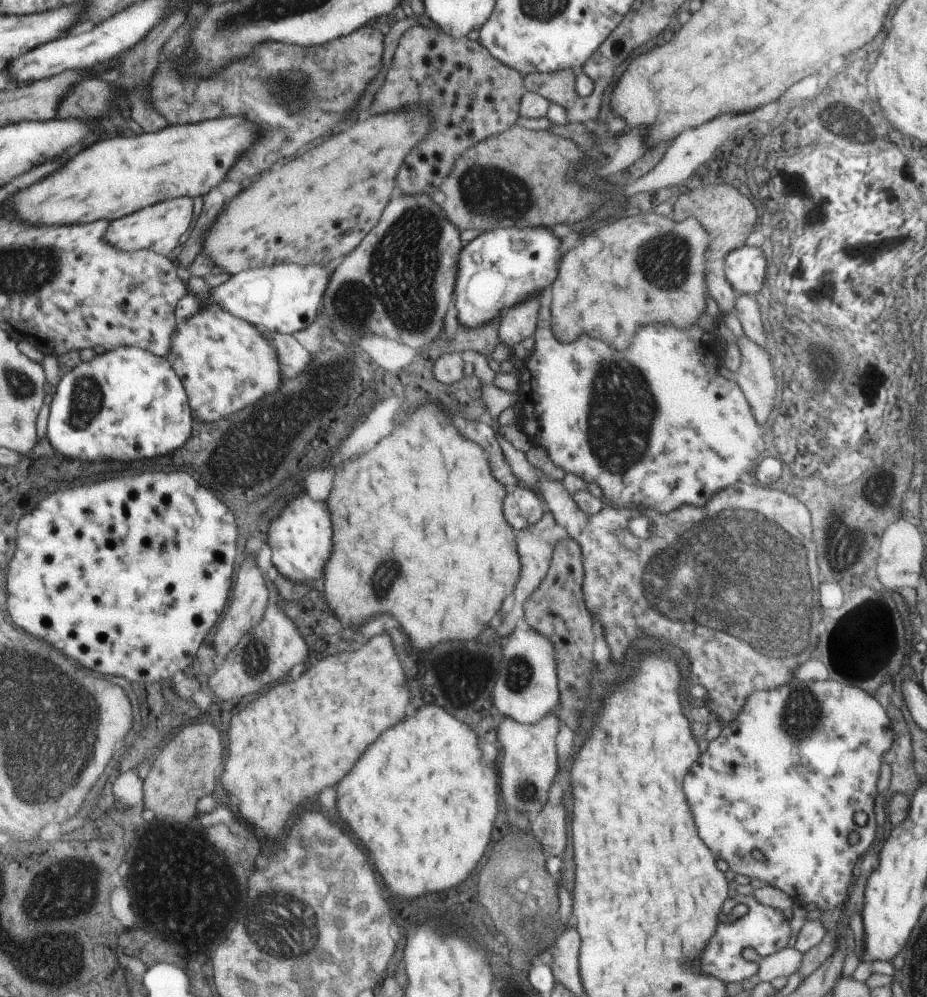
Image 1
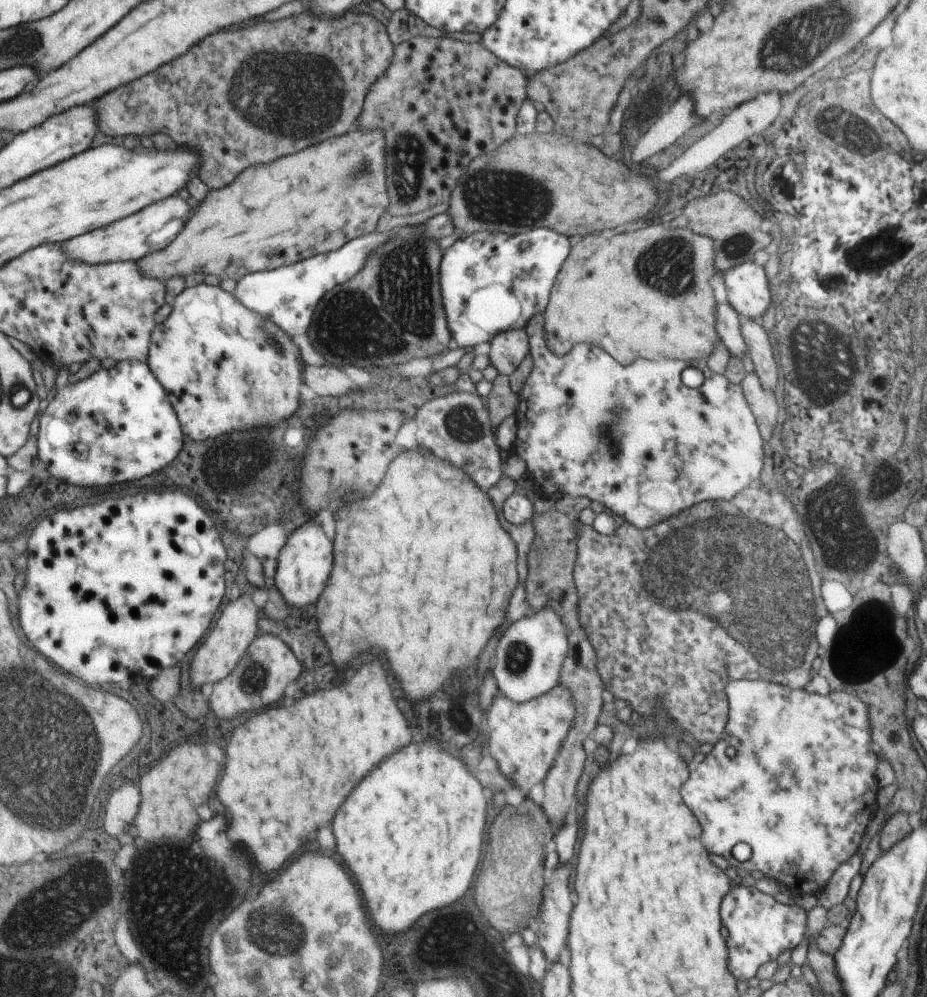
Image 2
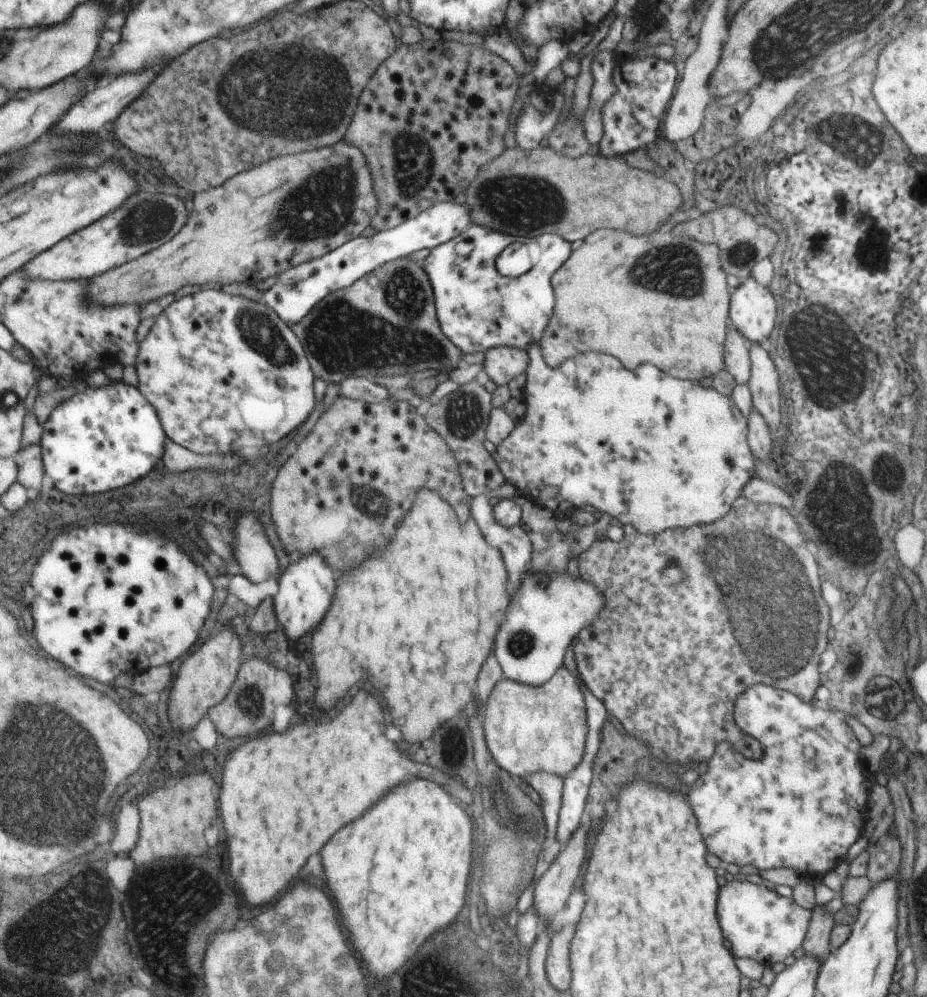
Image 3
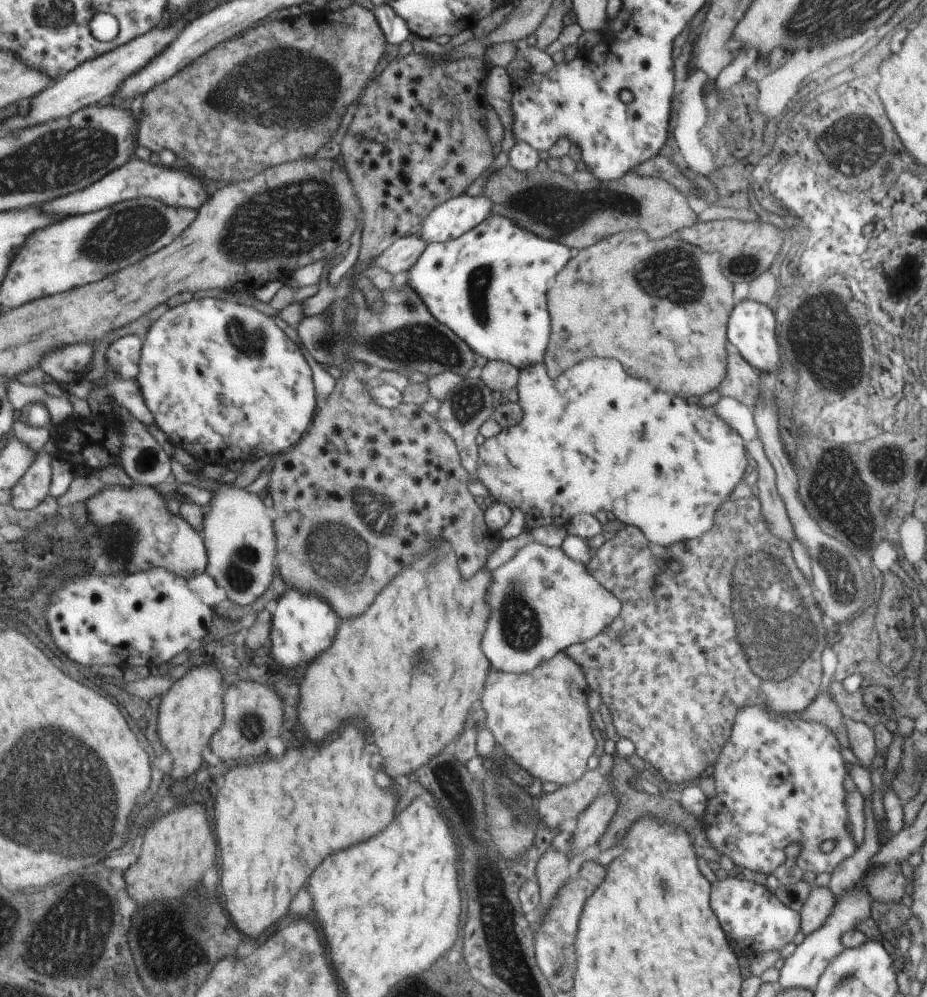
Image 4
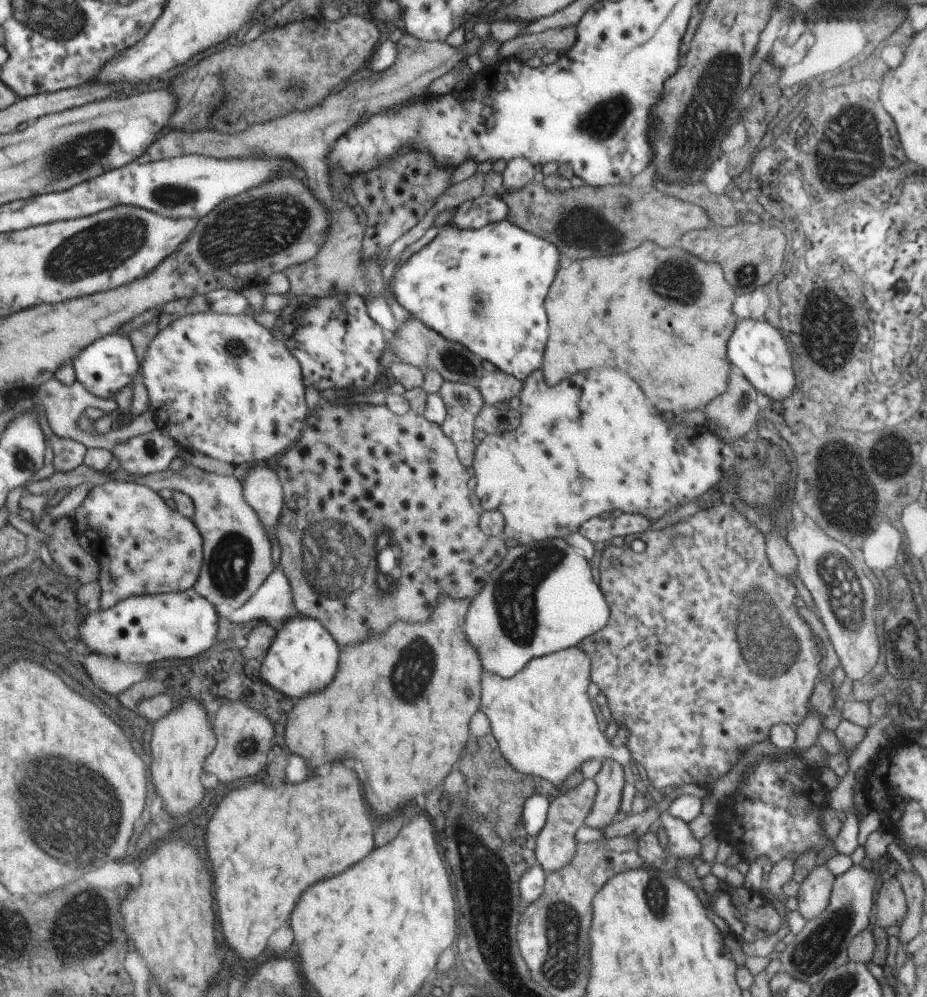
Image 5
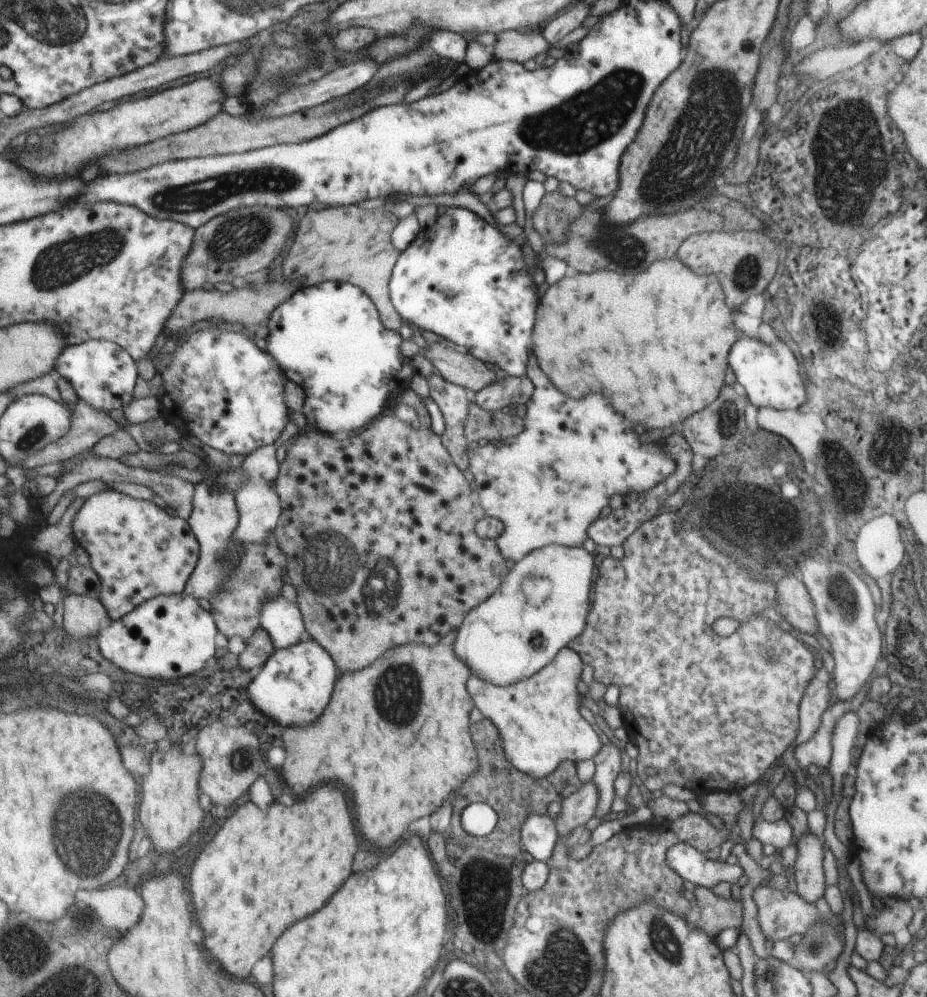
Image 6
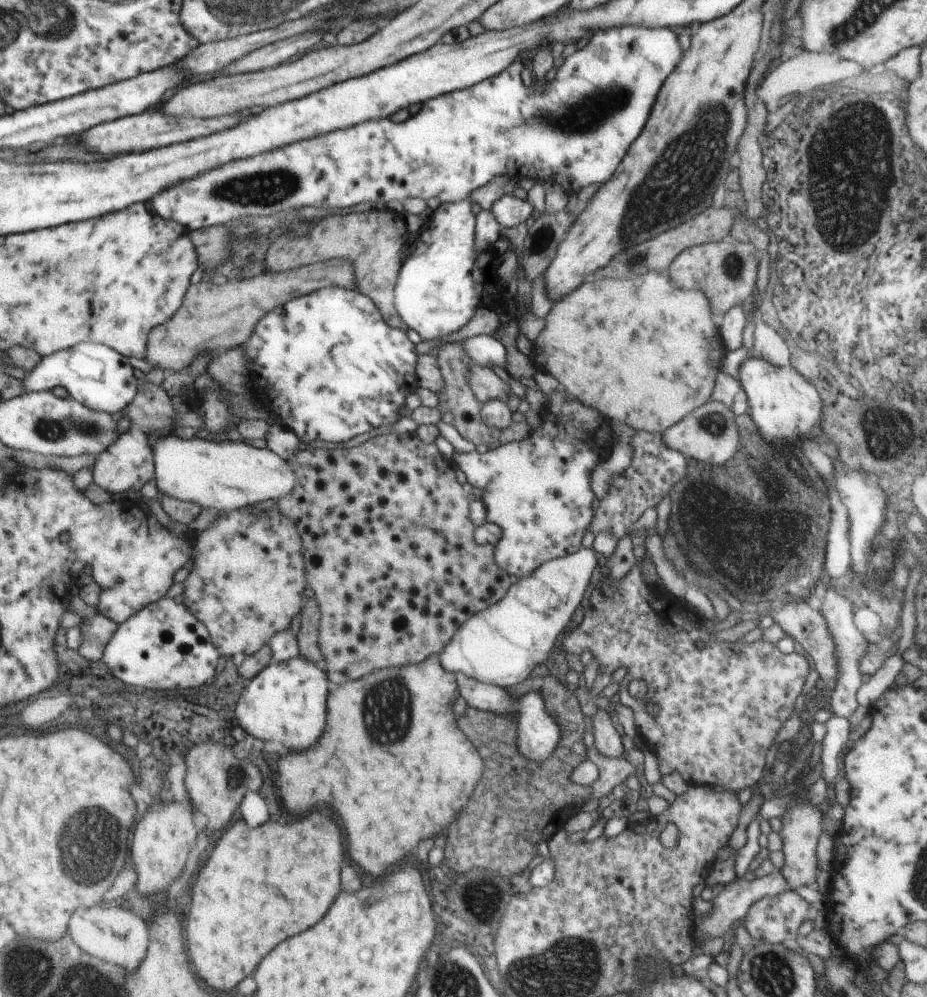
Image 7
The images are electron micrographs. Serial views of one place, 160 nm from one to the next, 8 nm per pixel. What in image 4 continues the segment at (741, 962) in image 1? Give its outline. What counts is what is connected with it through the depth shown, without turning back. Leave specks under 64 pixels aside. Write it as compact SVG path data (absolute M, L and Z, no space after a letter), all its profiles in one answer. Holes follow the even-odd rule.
M727 877L712 883L710 906L724 926L724 932L735 938L744 956L754 956L758 952L781 951L786 944L793 942L801 930L801 914L788 908L765 885L755 884L747 879Z

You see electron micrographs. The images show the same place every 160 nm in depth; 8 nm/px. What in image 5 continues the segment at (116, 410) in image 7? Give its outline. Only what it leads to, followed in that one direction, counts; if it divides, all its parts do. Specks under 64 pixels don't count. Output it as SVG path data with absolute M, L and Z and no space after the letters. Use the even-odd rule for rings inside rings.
M112 333L108 338L100 338L96 346L88 346L88 350L82 350L70 364L74 367L76 381L82 383L90 394L99 399L114 400L116 391L134 382L139 373L139 362L131 340L116 333Z

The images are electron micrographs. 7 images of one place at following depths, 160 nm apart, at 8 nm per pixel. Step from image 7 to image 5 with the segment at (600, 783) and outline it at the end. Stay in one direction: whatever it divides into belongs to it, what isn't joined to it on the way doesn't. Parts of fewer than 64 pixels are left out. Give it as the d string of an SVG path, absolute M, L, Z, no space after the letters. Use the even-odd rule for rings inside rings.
M594 779L584 780L566 794L552 798L549 803L547 819L544 828L535 838L535 857L546 874L550 874L567 865L575 856L576 830L585 824L585 818L592 810L597 795L597 782Z

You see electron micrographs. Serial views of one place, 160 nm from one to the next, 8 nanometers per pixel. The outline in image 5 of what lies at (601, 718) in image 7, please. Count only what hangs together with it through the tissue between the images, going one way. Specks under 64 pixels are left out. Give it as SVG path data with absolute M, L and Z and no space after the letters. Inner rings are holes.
M610 758L602 759L601 763L601 769L593 778L597 782L597 795L592 810L585 818L585 825L604 830L618 812L625 781L620 763Z

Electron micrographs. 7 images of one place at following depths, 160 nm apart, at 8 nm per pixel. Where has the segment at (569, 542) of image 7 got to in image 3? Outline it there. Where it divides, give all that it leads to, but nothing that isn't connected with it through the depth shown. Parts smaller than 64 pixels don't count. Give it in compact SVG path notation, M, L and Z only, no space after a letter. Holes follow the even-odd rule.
M535 343L528 345L526 351L529 363L525 370L527 379L521 399L524 400L527 409L520 422L516 422L516 428L496 445L496 451L491 455L505 482L513 484L519 494L530 497L538 505L552 510L551 502L554 500L558 500L560 505L568 502L572 504L573 509L584 509L590 504L598 511L602 510L612 518L618 519L622 524L631 524L641 534L660 534L668 529L689 529L720 520L732 508L734 501L742 495L747 482L752 476L756 476L755 459L747 439L748 420L741 416L731 396L721 395L714 388L702 388L698 381L672 378L650 364L642 364L636 370L628 372L616 358L608 354L586 352L566 360L560 368L552 368L543 359L539 345Z

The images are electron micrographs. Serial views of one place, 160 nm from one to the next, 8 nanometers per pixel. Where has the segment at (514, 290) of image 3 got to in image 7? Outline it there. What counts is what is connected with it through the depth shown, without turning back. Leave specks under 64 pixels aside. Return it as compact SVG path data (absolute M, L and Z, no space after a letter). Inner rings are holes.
M464 199L463 201L449 202L449 203L441 203L438 208L432 211L432 214L429 216L428 220L424 222L424 225L420 230L410 239L410 249L408 256L402 260L401 267L399 268L399 275L397 278L397 284L395 286L395 309L397 310L398 319L402 320L406 323L409 329L416 330L420 335L422 340L434 340L434 338L442 338L443 336L448 336L448 334L452 334L452 332L456 332L460 330L469 320L472 318L472 314L474 314L475 310L482 306L489 306L492 308L492 296L496 296L496 303L502 303L502 292L498 290L498 288L494 288L490 281L488 280L488 274L495 274L497 265L500 264L498 260L498 256L492 255L490 253L490 248L486 251L478 251L475 248L475 224L476 224L476 215L473 214L470 210L472 210L471 202L469 200Z

